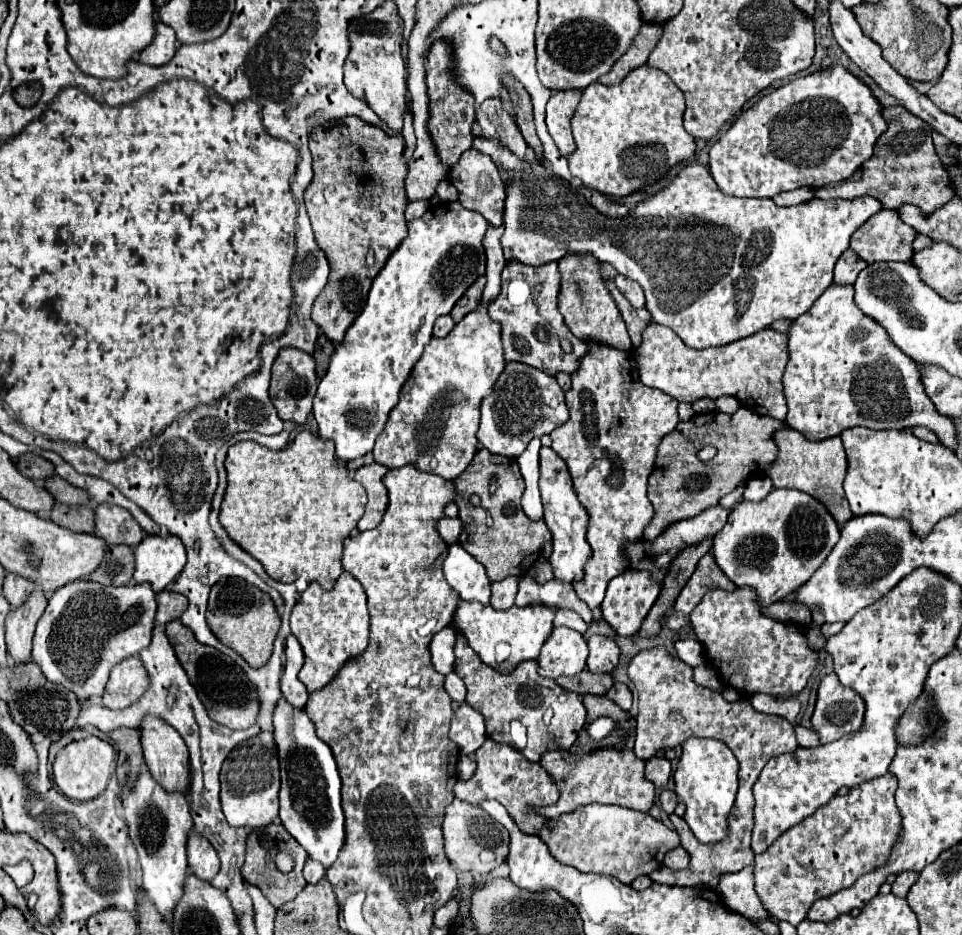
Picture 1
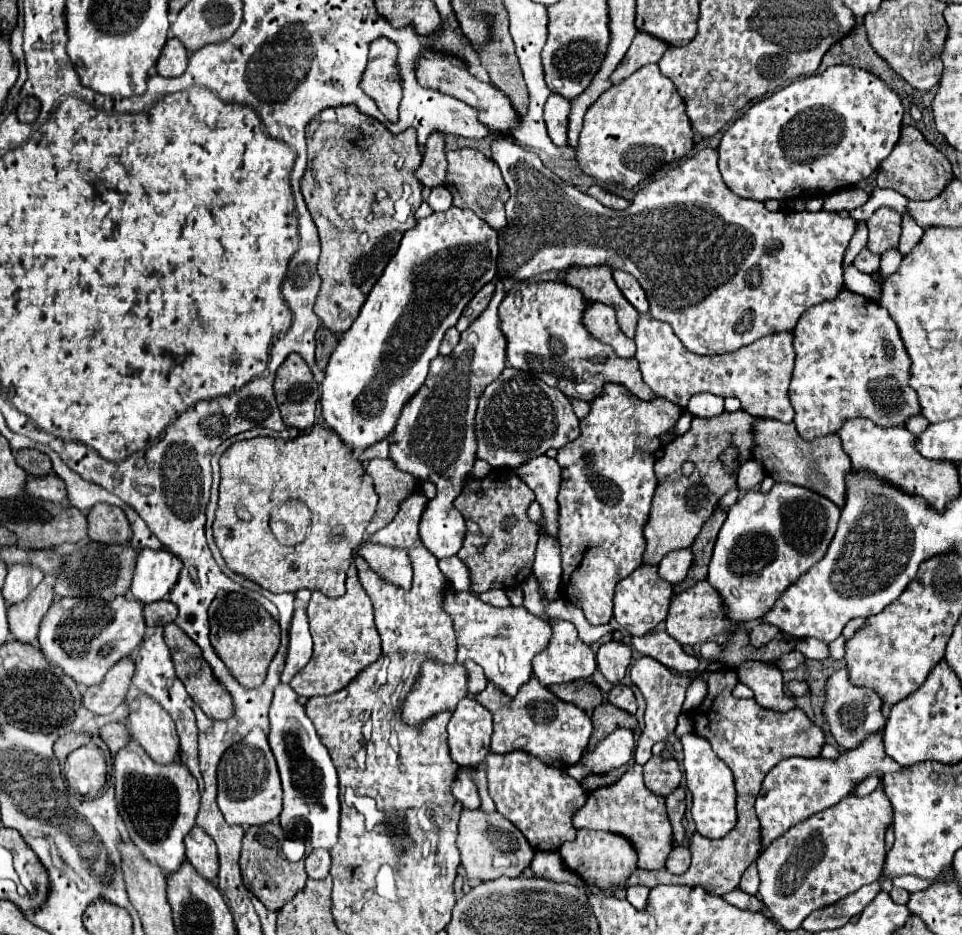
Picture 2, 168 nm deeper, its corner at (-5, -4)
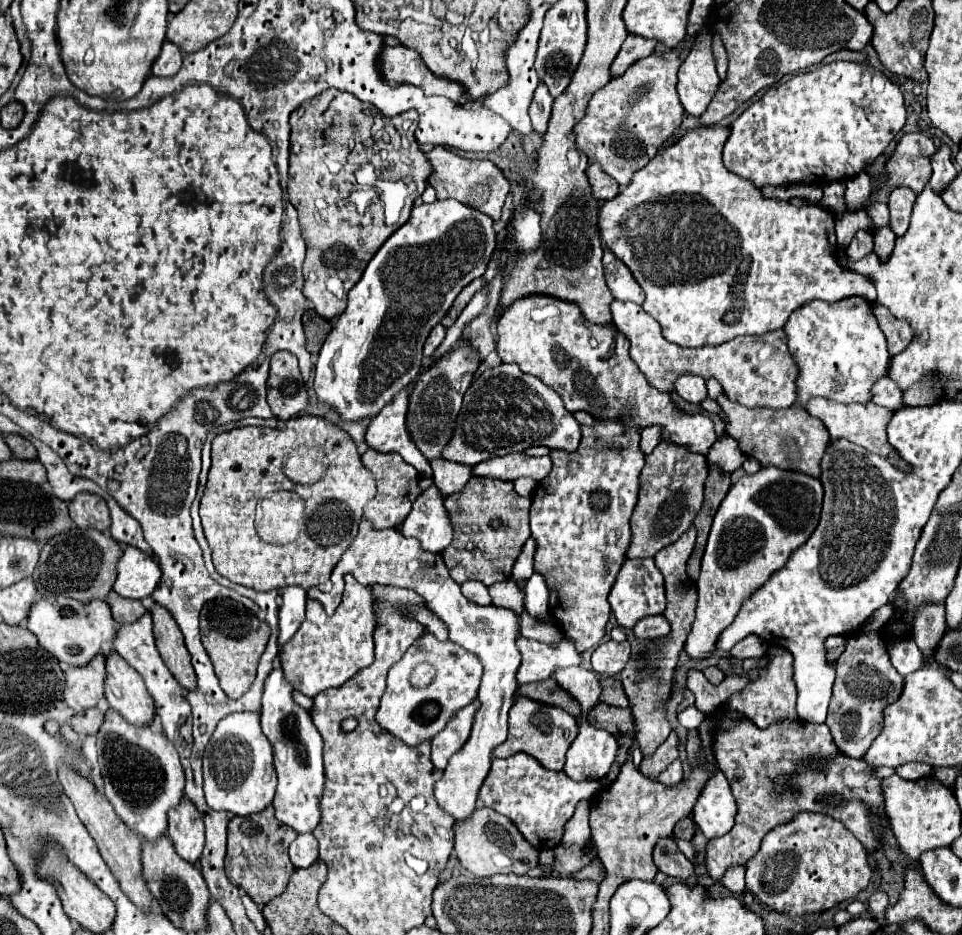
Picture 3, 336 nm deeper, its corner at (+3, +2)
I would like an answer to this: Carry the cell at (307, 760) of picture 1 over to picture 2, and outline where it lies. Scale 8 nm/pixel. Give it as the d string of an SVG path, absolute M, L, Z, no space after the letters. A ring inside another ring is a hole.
M279 685L275 689L275 697L269 709L271 731L269 745L279 765L279 775L283 783L283 811L281 811L281 827L289 827L291 823L305 821L309 843L313 849L333 849L339 839L339 779L335 765L327 747L321 743L311 719L305 713L305 707L297 703L297 693L289 685Z

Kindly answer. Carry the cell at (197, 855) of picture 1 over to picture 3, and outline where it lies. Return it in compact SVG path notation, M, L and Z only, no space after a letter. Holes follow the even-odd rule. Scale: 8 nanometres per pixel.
M183 797L177 807L169 809L167 835L173 841L179 857L189 863L199 861L199 853L205 845L205 827L201 813L189 797Z

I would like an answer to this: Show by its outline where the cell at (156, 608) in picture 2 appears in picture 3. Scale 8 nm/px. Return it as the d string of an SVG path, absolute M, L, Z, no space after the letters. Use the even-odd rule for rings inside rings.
M111 591L111 593L105 597L105 601L107 601L109 609L111 609L113 619L117 619L119 625L137 621L137 615L141 615L141 613L147 611L147 609L141 605L141 601L133 601L133 599L119 597L115 591Z

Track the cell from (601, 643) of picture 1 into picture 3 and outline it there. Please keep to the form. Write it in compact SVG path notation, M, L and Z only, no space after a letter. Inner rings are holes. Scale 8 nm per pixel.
M605 641L601 645L597 645L597 649L593 651L591 657L591 665L593 671L599 675L617 675L625 663L629 661L631 655L631 647L627 641L623 643L615 643L615 641Z

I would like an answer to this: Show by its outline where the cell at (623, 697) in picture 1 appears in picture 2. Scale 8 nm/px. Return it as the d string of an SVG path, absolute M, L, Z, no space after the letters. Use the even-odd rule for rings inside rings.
M617 683L617 685L609 691L607 701L609 701L609 703L613 703L615 707L619 707L619 709L623 709L623 711L627 711L627 713L631 713L631 715L635 715L635 711L637 711L635 695L633 695L631 687L627 687L627 685L623 685L623 683Z

